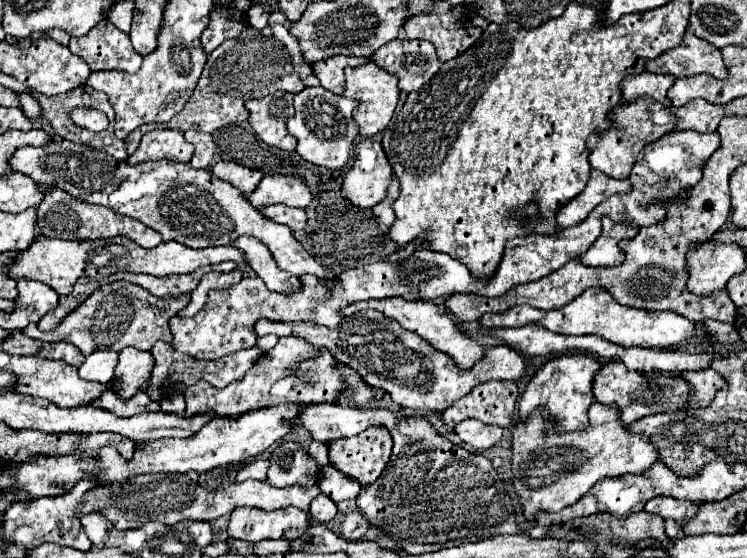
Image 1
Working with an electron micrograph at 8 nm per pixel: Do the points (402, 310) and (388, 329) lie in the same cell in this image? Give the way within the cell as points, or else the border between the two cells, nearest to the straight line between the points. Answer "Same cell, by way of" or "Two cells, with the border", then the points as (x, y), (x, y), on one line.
Two cells, with the border (369, 310), (377, 310), (383, 313), (385, 317), (398, 321), (403, 326), (403, 329), (413, 331), (418, 336)

